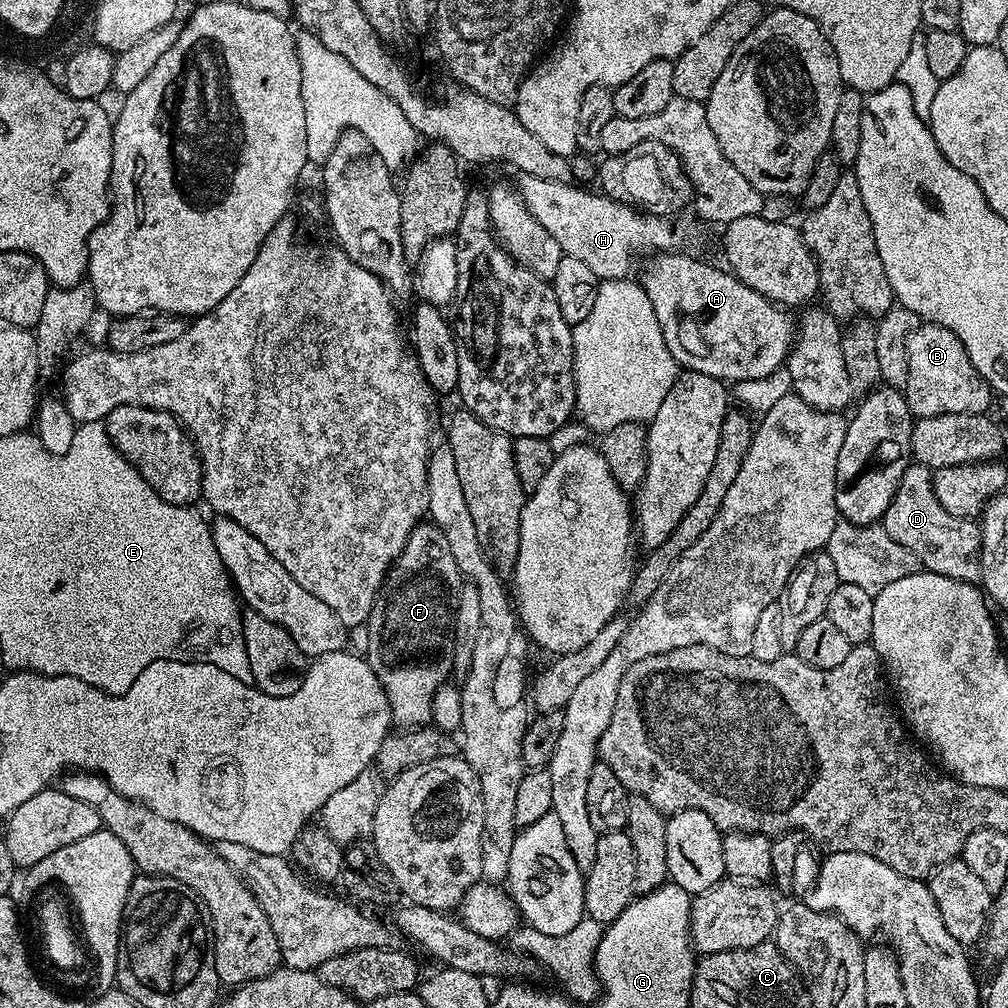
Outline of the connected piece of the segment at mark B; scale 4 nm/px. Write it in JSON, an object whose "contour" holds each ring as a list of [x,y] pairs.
{"contour":[[[921,323],[918,330],[909,334],[906,342],[906,358],[910,358],[910,374],[903,388],[904,401],[913,417],[938,414],[981,414],[989,411],[994,393],[992,387],[974,370],[966,346],[950,330],[937,324]]]}

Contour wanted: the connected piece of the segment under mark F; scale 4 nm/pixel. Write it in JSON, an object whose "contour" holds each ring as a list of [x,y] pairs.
{"contour":[[[421,522],[416,525],[416,529],[410,534],[402,554],[394,561],[384,577],[384,587],[380,589],[380,594],[372,604],[372,609],[366,621],[368,628],[368,652],[366,659],[368,665],[374,670],[378,682],[382,682],[382,690],[388,699],[388,705],[392,711],[393,721],[400,726],[424,726],[432,720],[432,700],[436,696],[444,683],[452,676],[452,639],[454,638],[454,626],[452,625],[452,614],[458,610],[458,594],[462,577],[458,570],[458,562],[454,562],[454,554],[450,554],[450,545],[446,543],[446,534],[438,530],[431,522]]]}

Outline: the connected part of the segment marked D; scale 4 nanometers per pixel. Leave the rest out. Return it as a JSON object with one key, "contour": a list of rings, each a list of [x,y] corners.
{"contour":[[[909,463],[884,515],[884,530],[894,541],[912,550],[927,571],[955,580],[979,581],[980,525],[975,519],[954,518],[942,507],[932,489],[932,473],[933,469],[924,464]]]}

